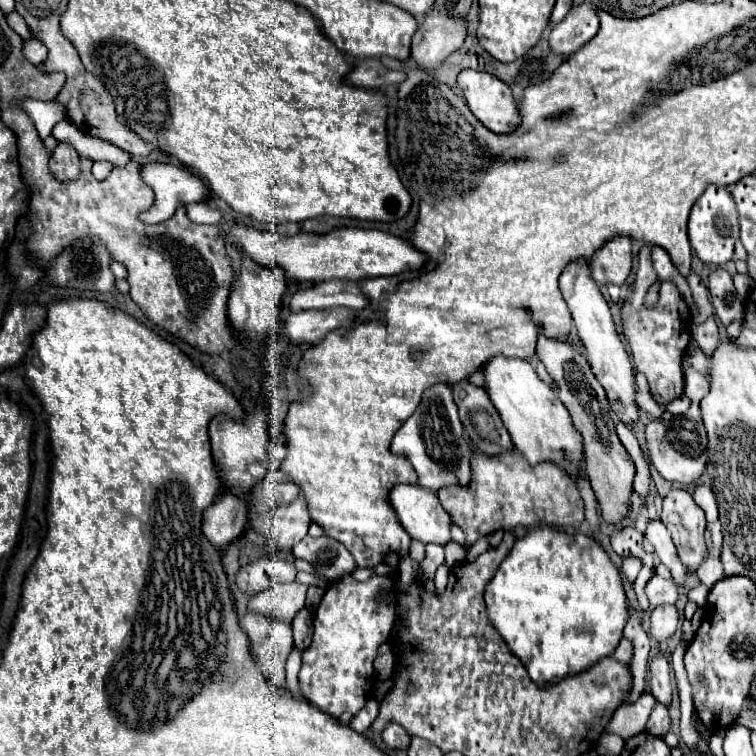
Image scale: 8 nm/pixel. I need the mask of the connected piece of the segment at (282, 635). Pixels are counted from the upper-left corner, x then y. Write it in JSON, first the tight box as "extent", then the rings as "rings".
{"extent":[241,612,293,686],"rings":[[[247,612],[241,620],[241,626],[249,636],[249,642],[253,646],[251,652],[257,658],[261,672],[271,682],[285,686],[285,660],[293,650],[291,624]]]}

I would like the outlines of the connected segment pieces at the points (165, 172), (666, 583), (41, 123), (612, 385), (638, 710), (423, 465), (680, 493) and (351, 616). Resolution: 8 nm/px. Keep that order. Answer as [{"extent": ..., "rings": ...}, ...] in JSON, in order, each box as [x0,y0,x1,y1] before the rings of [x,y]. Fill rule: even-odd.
[{"extent":[141,164,209,222],"rings":[[[145,164],[141,176],[155,192],[153,206],[141,214],[143,222],[169,220],[175,214],[179,202],[191,204],[201,200],[205,202],[209,198],[209,186],[205,180],[183,166]]]},{"extent":[647,574,679,604],"rings":[[[655,574],[647,586],[653,586],[653,590],[647,588],[647,596],[653,604],[675,604],[679,598],[679,586],[673,580],[665,580]]]},{"extent":[21,98,67,140],"rings":[[[27,98],[21,102],[21,106],[33,118],[35,128],[43,140],[51,134],[51,128],[59,120],[67,118],[67,110],[57,100],[31,100],[31,98]]]},{"extent":[559,262,639,426],"rings":[[[571,262],[561,278],[559,278],[559,288],[563,292],[563,298],[571,310],[573,316],[573,324],[575,330],[585,346],[585,358],[595,374],[595,378],[601,382],[609,406],[613,410],[613,414],[625,424],[625,426],[635,426],[639,420],[639,404],[637,404],[637,384],[635,384],[635,370],[633,364],[629,360],[629,354],[615,330],[615,324],[611,320],[611,312],[609,306],[605,302],[605,298],[601,296],[589,266],[585,266],[585,262]]]},{"extent":[605,698,655,740],"rings":[[[641,698],[635,706],[621,706],[613,714],[609,726],[605,728],[605,734],[619,734],[623,740],[629,740],[631,736],[643,732],[655,704],[655,698]]]},{"extent":[391,384,471,492],"rings":[[[435,384],[425,390],[421,404],[415,414],[397,430],[391,450],[399,456],[411,460],[415,472],[419,474],[419,484],[433,492],[445,486],[469,486],[471,482],[471,444],[463,434],[463,426],[453,402],[451,386]]]},{"extent":[661,488,707,574],"rings":[[[673,488],[663,498],[661,522],[673,534],[681,562],[687,566],[689,574],[693,574],[707,556],[703,542],[705,512],[695,504],[687,490]]]},{"extent":[299,576,393,718],"rings":[[[345,576],[327,588],[313,616],[315,634],[313,644],[303,652],[299,688],[313,706],[333,718],[339,718],[343,712],[357,714],[371,696],[375,684],[373,660],[377,648],[389,640],[393,630],[393,606],[389,606],[389,602],[375,602],[385,582],[387,578],[383,576],[373,576],[367,582]]]}]

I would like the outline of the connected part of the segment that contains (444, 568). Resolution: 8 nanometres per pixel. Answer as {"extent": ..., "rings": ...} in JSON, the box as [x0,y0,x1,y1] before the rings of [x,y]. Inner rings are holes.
{"extent":[434,563,450,595],"rings":[[[443,563],[437,569],[437,572],[435,573],[434,584],[436,587],[436,593],[438,595],[441,595],[445,590],[448,582],[449,574],[450,574],[450,569],[445,563]]]}

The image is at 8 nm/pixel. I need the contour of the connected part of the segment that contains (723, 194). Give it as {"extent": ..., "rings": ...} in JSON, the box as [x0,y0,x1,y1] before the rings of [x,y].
{"extent":[687,186,739,266],"rings":[[[707,186],[707,190],[697,198],[691,208],[687,220],[687,234],[691,248],[705,264],[721,266],[733,258],[733,248],[739,238],[739,222],[737,222],[737,208],[731,198],[731,192],[723,186]]]}

